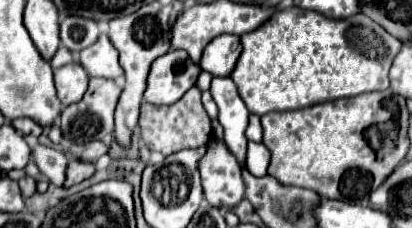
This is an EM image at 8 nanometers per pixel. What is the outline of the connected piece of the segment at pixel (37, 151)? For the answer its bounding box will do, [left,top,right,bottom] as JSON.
[31,143,69,187]

